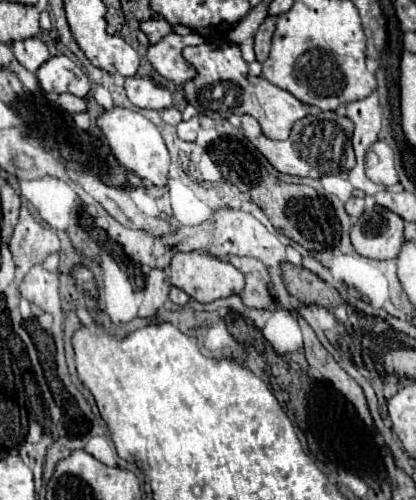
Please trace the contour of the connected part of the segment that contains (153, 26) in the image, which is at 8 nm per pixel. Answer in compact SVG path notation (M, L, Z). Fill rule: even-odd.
M157 17L157 19L147 19L147 21L141 21L141 31L147 35L149 43L157 43L161 37L165 37L167 33L179 33L179 35L189 35L191 31L187 27L181 27L181 25L171 25L167 23L165 19Z

